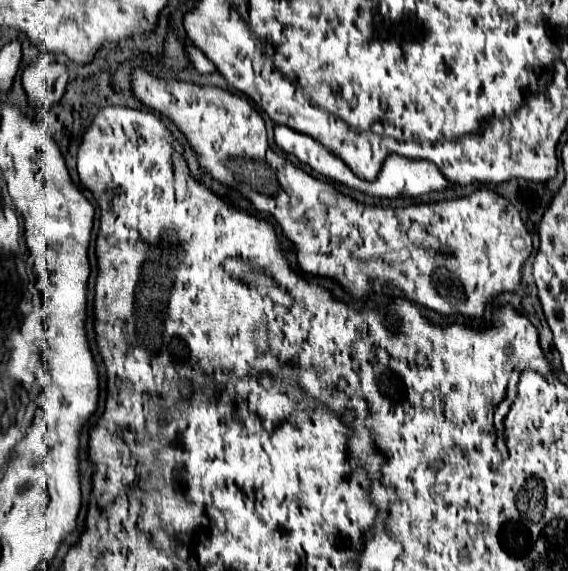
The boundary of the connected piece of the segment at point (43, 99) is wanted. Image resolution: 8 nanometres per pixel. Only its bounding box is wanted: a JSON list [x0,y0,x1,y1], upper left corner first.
[22,64,68,108]

